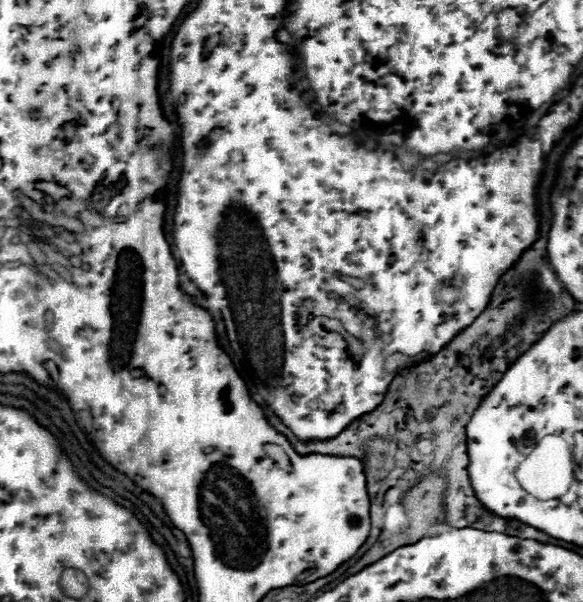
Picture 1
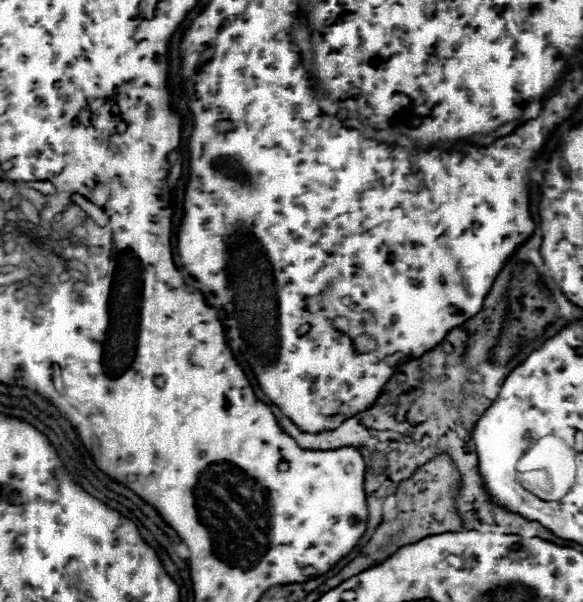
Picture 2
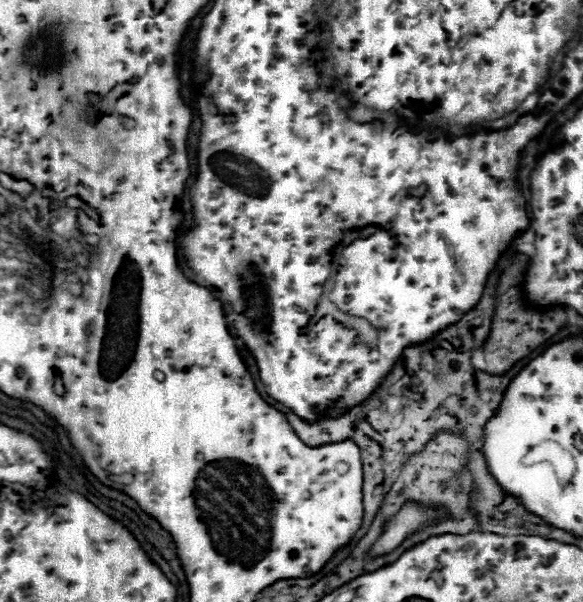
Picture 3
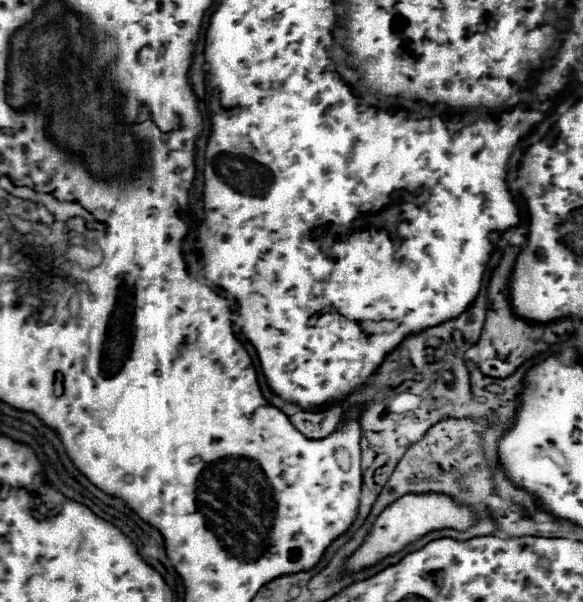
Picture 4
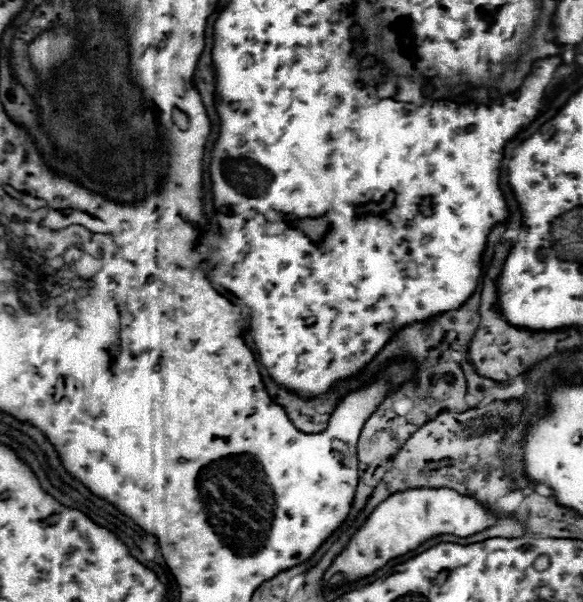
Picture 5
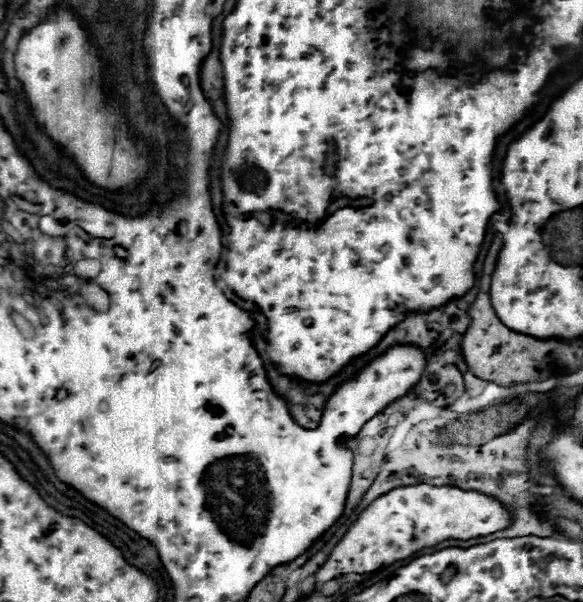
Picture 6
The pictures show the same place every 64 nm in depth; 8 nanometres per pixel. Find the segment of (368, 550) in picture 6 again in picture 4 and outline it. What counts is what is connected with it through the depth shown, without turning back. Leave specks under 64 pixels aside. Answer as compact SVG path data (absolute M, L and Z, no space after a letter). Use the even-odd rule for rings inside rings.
M406 494L400 500L396 500L394 504L390 504L390 508L386 508L378 516L378 520L374 522L374 528L368 534L366 542L348 560L346 570L348 572L356 572L356 570L362 570L362 568L370 568L376 562L380 562L382 558L400 552L404 546L408 546L410 542L422 538L424 534L428 534L432 530L438 530L438 528L466 530L472 522L474 522L472 510L452 502L452 498L448 498L448 496L440 496L440 494L422 494L422 496Z

